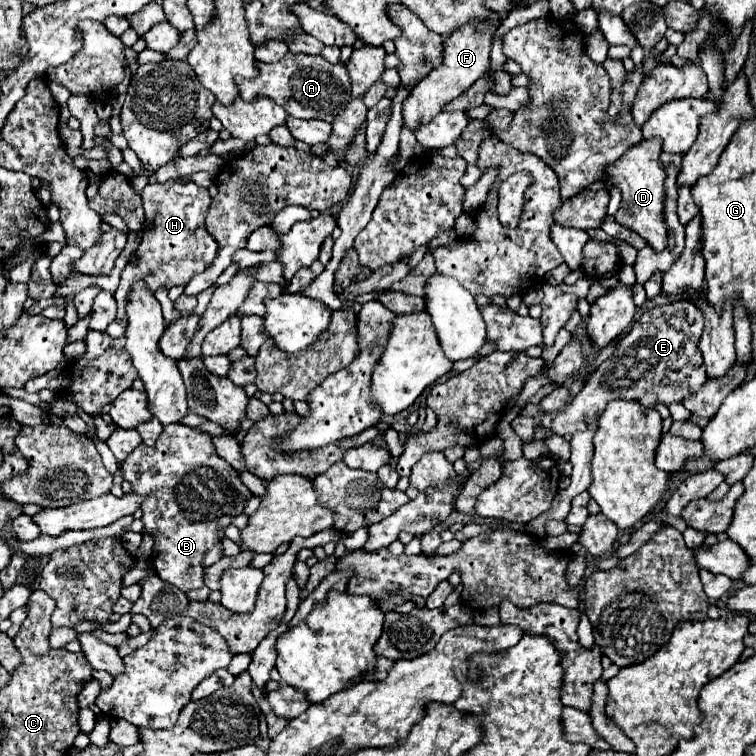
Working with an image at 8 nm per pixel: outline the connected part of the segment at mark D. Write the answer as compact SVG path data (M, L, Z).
M642 139L638 145L630 147L612 167L608 167L606 175L612 179L612 185L616 185L622 191L622 203L616 211L616 221L636 231L640 237L648 241L648 245L654 251L664 251L668 245L668 225L664 219L664 201L666 201L666 169L660 161L662 153L662 139Z

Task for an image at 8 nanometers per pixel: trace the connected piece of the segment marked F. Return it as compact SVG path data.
M464 25L452 35L446 35L444 39L444 63L436 71L430 71L428 77L424 77L406 97L404 101L404 125L412 133L420 127L430 123L438 113L442 113L444 105L462 95L480 75L490 71L490 45L492 45L492 35L476 35L474 25Z

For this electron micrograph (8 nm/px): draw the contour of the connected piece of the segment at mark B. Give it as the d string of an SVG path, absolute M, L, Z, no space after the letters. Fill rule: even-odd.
M176 423L172 427L164 427L164 435L160 435L160 443L154 447L138 445L136 451L124 461L122 465L124 481L132 485L132 491L146 495L144 507L142 507L142 521L144 521L144 533L154 535L154 553L152 563L160 579L166 583L186 591L200 589L204 585L204 571L206 567L214 565L222 559L222 539L224 529L232 523L232 519L240 513L244 513L244 505L252 497L250 489L240 481L240 475L236 469L232 469L214 449L212 435Z

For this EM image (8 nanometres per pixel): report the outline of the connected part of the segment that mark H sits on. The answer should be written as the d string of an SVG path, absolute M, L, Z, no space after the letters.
M174 179L162 185L146 185L140 195L146 211L146 221L142 227L144 237L136 249L138 261L130 261L126 265L126 269L122 271L120 287L114 293L118 301L118 315L116 321L106 329L106 333L112 337L122 337L126 333L126 305L134 283L144 281L152 293L156 293L160 287L172 289L174 285L184 285L194 275L202 273L206 267L212 265L212 261L218 255L218 243L206 229L206 215L212 205L212 197L206 187L200 187L194 181Z

